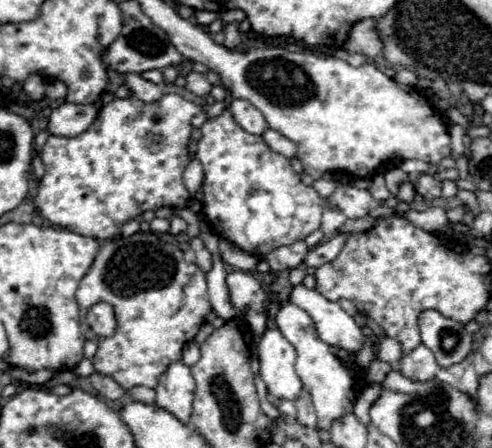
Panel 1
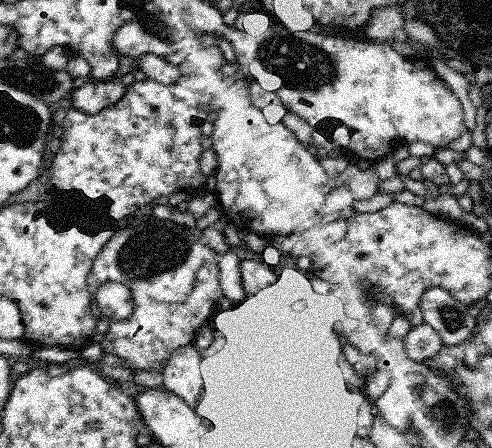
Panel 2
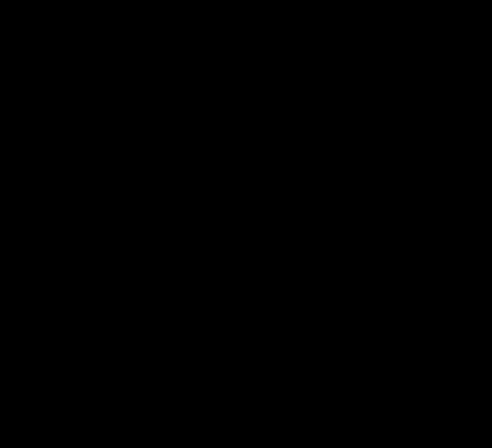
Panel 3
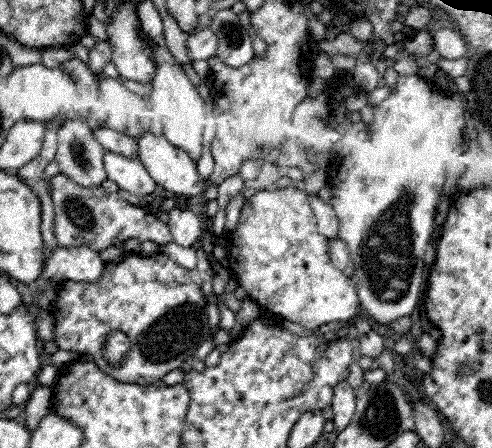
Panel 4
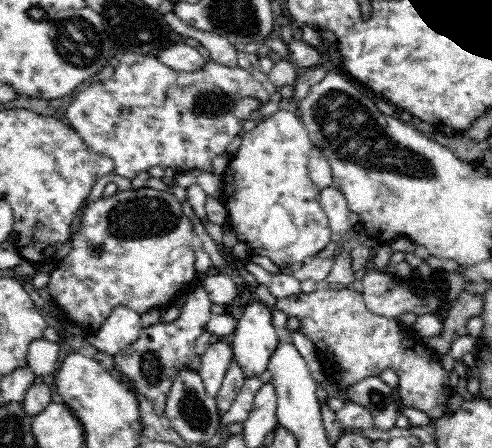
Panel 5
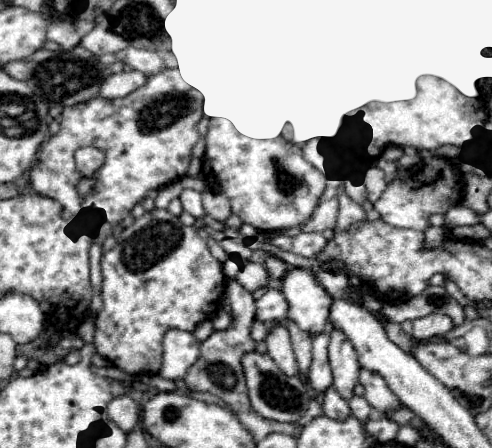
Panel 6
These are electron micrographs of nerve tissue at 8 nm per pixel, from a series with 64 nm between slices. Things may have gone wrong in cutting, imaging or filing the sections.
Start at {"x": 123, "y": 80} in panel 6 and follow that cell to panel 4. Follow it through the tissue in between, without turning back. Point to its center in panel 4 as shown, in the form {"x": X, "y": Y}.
{"x": 307, "y": 429}

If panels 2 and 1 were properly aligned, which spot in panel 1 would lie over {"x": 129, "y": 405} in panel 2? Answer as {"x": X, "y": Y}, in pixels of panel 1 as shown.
{"x": 120, "y": 422}

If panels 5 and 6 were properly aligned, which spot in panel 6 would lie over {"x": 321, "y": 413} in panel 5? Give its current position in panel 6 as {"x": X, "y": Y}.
{"x": 397, "y": 342}

